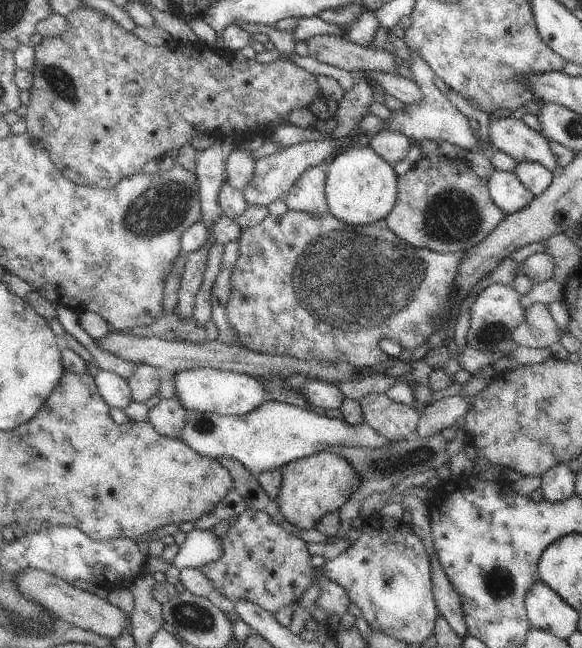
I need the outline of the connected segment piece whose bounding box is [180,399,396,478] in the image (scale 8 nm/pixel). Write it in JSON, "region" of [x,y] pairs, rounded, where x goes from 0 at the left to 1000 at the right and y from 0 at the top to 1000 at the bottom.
{"region":[[[455,617],[430,639],[418,639],[416,642],[378,642],[376,639],[330,636],[330,633],[318,633],[320,636],[320,657],[309,667],[309,676],[330,694],[337,694],[340,701],[354,705],[375,708],[378,705],[404,707],[412,716],[423,721],[423,725],[445,736],[452,728],[467,728],[488,722],[497,713],[505,713],[514,707],[529,707],[538,701],[546,701],[550,696],[572,696],[582,688],[598,688],[598,691],[615,691],[625,688],[632,694],[653,694],[663,688],[677,688],[680,681],[667,679],[660,673],[653,673],[646,664],[632,653],[622,651],[615,657],[603,657],[591,648],[591,645],[564,644],[553,634],[522,633],[515,627],[495,623],[491,620],[478,620],[467,617]]]}

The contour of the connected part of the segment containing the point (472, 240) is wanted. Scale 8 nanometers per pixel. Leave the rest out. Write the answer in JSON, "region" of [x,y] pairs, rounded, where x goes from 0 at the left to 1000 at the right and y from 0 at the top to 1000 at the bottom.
{"region":[[[753,238],[727,239],[710,259],[684,273],[682,307],[662,340],[667,352],[703,378],[763,392],[821,380],[869,335],[849,315],[838,279],[823,273],[804,248]]]}

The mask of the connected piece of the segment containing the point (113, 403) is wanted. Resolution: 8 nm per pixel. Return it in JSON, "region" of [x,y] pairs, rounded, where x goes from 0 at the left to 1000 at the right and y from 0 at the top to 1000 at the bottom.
{"region":[[[172,573],[163,583],[165,596],[186,630],[218,633],[227,620],[222,590],[189,573]]]}

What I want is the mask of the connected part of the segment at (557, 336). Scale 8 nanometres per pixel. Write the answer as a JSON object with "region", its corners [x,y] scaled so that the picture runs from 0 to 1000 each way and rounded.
{"region":[[[921,466],[904,477],[904,491],[878,514],[890,532],[904,537],[948,534],[964,523],[964,514],[948,492],[942,469]]]}

